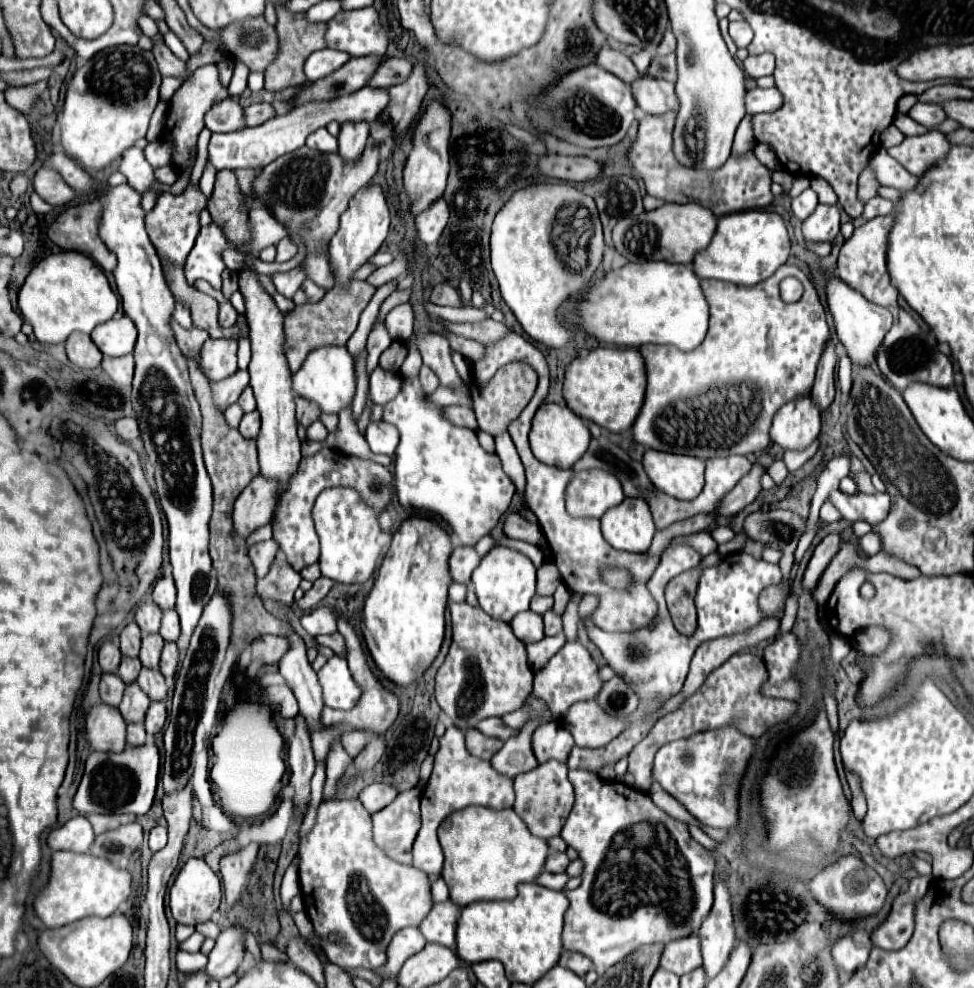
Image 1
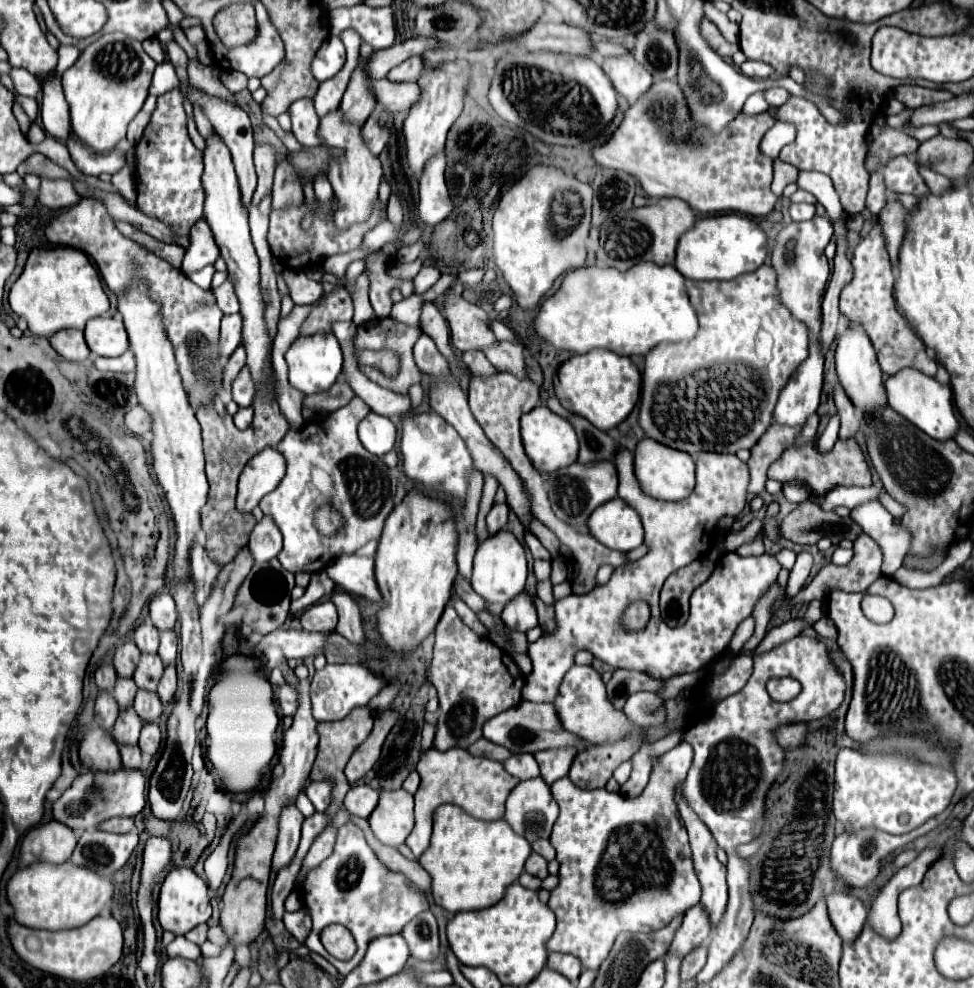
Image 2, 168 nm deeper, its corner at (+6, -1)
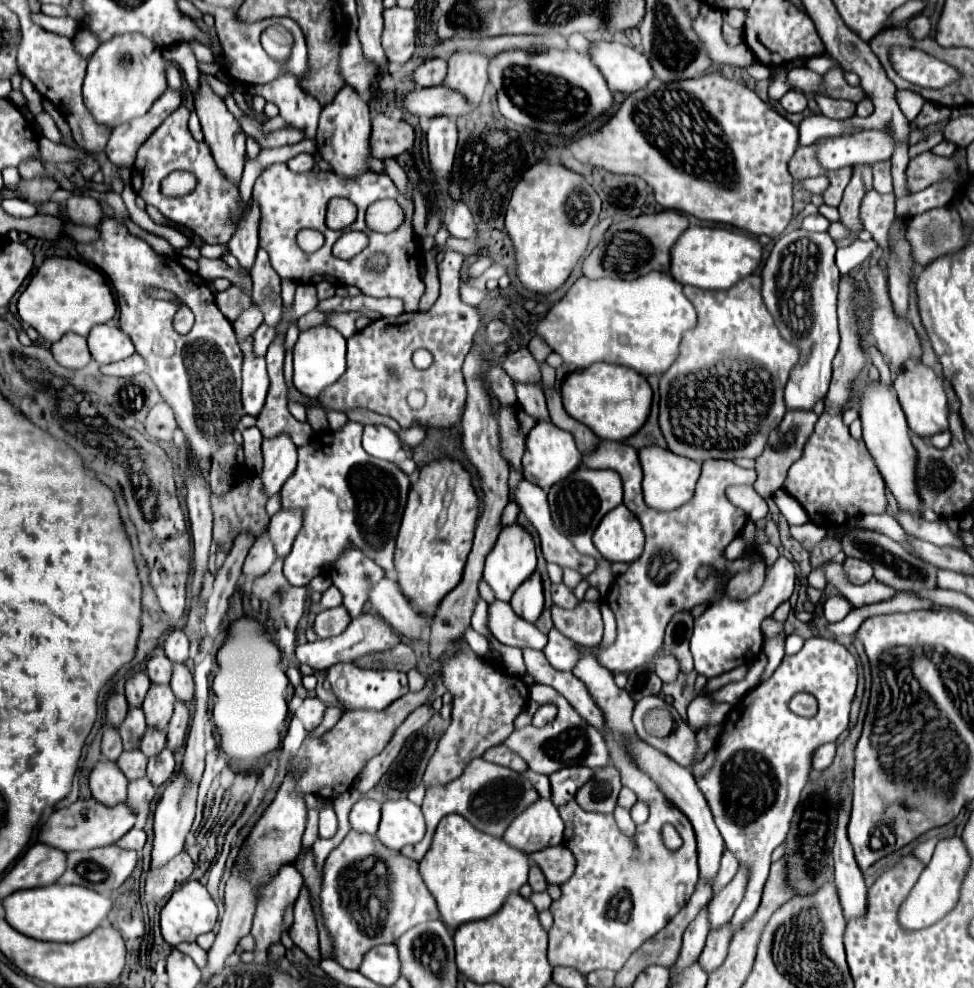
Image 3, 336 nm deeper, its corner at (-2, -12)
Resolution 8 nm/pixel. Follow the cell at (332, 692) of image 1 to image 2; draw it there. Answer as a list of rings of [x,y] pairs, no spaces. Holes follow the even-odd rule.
[[[325,665],[321,671],[315,673],[311,683],[311,705],[313,717],[317,721],[339,721],[343,719],[353,707],[367,705],[385,685],[383,675],[375,675],[371,669],[363,665]]]

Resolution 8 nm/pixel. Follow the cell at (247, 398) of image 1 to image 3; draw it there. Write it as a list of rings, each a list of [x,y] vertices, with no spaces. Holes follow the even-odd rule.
[[[251,338],[241,342],[243,350],[243,388],[241,388],[241,400],[243,408],[249,416],[257,416],[265,404],[269,378],[265,370],[265,358],[257,358],[251,350]]]

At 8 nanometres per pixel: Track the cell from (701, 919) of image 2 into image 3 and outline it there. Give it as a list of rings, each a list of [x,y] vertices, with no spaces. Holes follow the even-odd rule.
[[[739,868],[737,876],[727,884],[727,888],[719,890],[707,906],[709,930],[721,928],[723,924],[727,924],[731,920],[735,908],[739,906],[739,902],[743,898],[745,886],[747,886],[747,872],[745,872],[745,868]]]

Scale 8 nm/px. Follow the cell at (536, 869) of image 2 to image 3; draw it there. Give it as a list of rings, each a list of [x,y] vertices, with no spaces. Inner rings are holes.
[[[531,862],[531,870],[529,870],[529,884],[531,884],[533,892],[545,892],[545,888],[547,888],[547,880],[545,880],[545,876],[543,876],[541,868],[539,868],[535,862]]]

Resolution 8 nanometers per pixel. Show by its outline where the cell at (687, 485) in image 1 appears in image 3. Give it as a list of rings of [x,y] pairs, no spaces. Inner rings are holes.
[[[659,446],[641,448],[639,460],[643,468],[643,494],[649,508],[655,508],[659,512],[669,512],[691,500],[691,496],[695,494],[695,484],[701,476],[701,466],[697,462],[677,456],[671,450]]]

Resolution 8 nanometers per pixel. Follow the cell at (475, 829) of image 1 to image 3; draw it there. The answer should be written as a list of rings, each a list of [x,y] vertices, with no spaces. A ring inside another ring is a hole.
[[[449,814],[439,822],[433,844],[419,862],[419,872],[437,900],[443,922],[457,928],[463,922],[483,920],[499,912],[507,896],[527,884],[529,856],[511,844],[507,846],[503,838],[479,832],[463,816]]]

